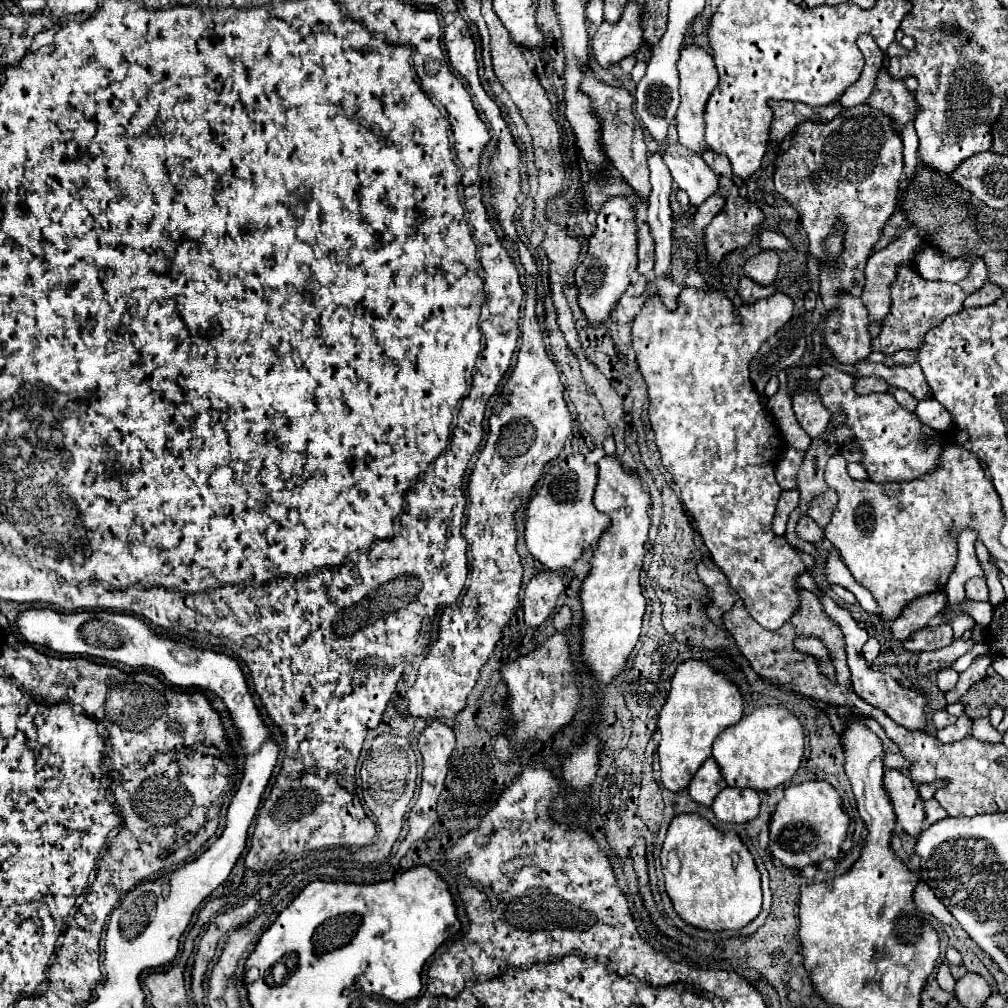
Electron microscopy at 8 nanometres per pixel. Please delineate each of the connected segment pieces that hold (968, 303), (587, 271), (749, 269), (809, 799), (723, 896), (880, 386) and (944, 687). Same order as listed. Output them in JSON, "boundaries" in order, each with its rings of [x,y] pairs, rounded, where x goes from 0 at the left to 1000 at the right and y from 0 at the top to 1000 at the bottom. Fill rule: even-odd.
{"boundaries":[[[[978,280],[978,284],[972,290],[966,290],[964,294],[960,294],[956,298],[956,306],[970,306],[970,304],[980,304],[984,300],[988,300],[992,296],[992,286],[988,286],[986,282]]],[[[617,194],[603,196],[603,200],[593,210],[591,228],[583,238],[583,250],[575,260],[575,264],[571,266],[573,300],[587,321],[599,319],[607,312],[613,296],[619,292],[619,288],[625,282],[625,272],[631,268],[629,266],[631,262],[629,242],[633,246],[631,230],[633,230],[631,210],[627,202]]],[[[758,248],[750,254],[746,254],[738,262],[738,272],[756,284],[766,282],[772,274],[772,268],[774,268],[774,254],[768,248]]],[[[802,774],[782,780],[764,813],[764,847],[782,861],[796,863],[819,851],[829,851],[839,831],[843,810],[837,806],[833,788],[819,774]],[[819,823],[819,825],[817,825]]],[[[675,808],[665,815],[655,853],[661,871],[661,885],[669,897],[669,903],[683,917],[706,925],[734,923],[754,907],[754,865],[740,837],[736,833],[732,837],[730,825],[710,823],[692,808]],[[732,839],[732,859],[728,859],[726,847],[732,845]]],[[[851,375],[847,385],[851,391],[867,391],[867,389],[881,389],[883,387],[881,379],[875,375]]],[[[937,664],[931,667],[930,670],[930,681],[931,683],[938,688],[939,686],[946,683],[948,677],[950,676],[951,669],[945,664]]]]}

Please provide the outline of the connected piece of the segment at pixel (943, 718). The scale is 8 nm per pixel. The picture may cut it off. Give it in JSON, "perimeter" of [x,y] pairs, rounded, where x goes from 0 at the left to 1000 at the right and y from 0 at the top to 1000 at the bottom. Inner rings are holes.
{"perimeter":[[[931,704],[931,706],[927,706],[925,714],[927,714],[927,720],[929,720],[929,722],[937,722],[937,720],[940,720],[940,718],[946,718],[946,716],[948,716],[948,710],[940,708],[938,704]]]}

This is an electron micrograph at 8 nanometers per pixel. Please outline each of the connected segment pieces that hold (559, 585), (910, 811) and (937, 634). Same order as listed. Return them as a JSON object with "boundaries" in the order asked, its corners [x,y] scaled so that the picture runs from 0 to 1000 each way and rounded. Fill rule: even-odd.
{"boundaries":[[[[536,567],[530,571],[518,593],[518,603],[520,603],[520,617],[528,623],[534,623],[544,615],[544,611],[552,603],[552,595],[560,585],[560,575],[554,567]]],[[[881,764],[877,770],[877,782],[881,784],[887,806],[891,815],[895,817],[897,825],[903,829],[911,829],[915,825],[915,813],[917,813],[917,794],[913,792],[905,772],[897,766]]],[[[931,619],[931,621],[919,621],[905,631],[901,631],[895,641],[905,647],[919,647],[919,645],[933,645],[944,637],[944,621],[942,619]]]]}

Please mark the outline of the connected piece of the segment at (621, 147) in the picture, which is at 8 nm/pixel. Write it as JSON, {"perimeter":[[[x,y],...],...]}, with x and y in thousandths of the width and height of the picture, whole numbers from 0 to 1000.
{"perimeter":[[[579,73],[579,91],[587,95],[587,103],[591,107],[591,113],[595,115],[597,121],[597,147],[601,155],[605,155],[607,165],[617,173],[617,177],[627,185],[631,194],[635,196],[637,202],[643,202],[645,194],[645,179],[643,179],[643,149],[639,143],[639,133],[637,133],[637,123],[627,111],[627,95],[623,93],[621,87],[607,87],[597,83],[589,73]]]}

